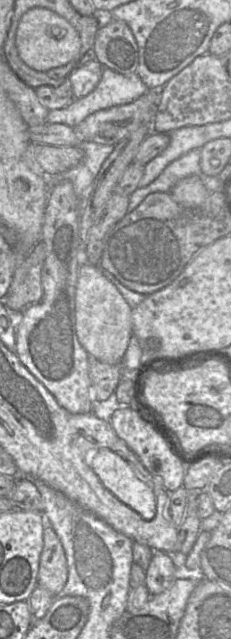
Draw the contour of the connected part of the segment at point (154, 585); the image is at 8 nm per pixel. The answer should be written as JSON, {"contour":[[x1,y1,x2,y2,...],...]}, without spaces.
{"contour":[[154,551,148,568,145,570,146,583,151,595,158,595,168,589,175,580,177,559,163,551]]}

